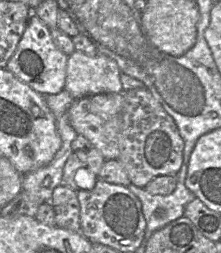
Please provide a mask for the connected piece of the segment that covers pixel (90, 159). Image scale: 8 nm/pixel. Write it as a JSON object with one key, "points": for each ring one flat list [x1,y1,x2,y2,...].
{"points":[[91,147,87,151,73,152,65,163,62,184,76,192,79,191,80,188,75,182,76,172,81,168,86,169,89,173,96,177,97,181,99,171,104,162,104,157,95,147]]}

